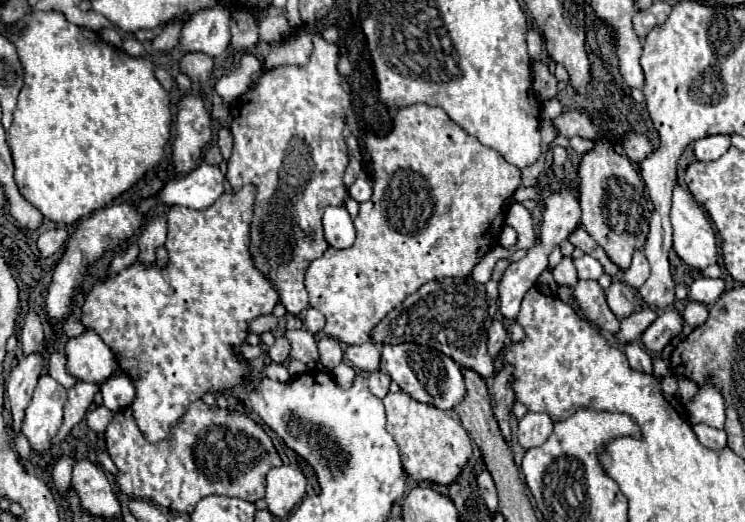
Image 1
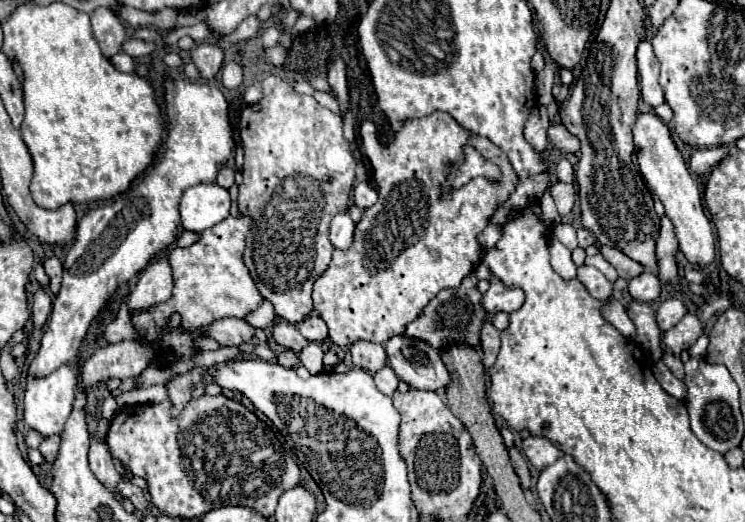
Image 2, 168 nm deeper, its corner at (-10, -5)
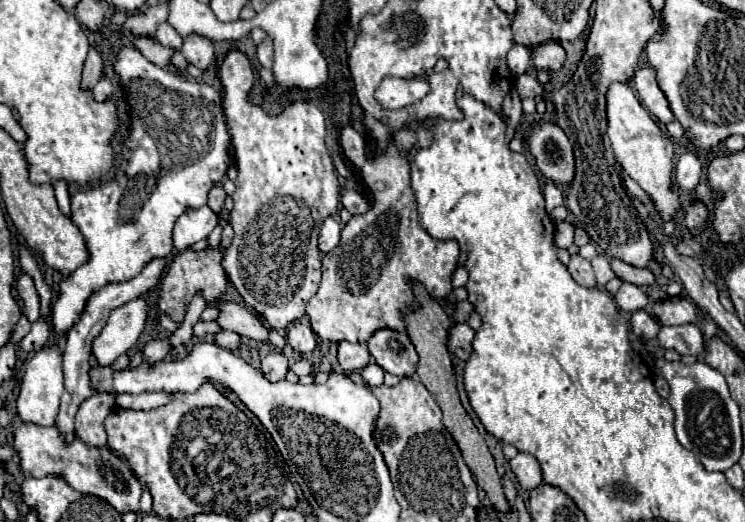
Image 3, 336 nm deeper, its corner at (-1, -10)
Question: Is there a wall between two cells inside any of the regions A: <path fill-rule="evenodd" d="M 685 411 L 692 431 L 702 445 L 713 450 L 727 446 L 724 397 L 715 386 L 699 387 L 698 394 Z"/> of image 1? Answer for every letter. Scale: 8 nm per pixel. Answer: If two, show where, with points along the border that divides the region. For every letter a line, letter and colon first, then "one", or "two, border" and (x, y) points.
A: two, border (691, 423), (702, 422), (712, 427), (724, 429)

